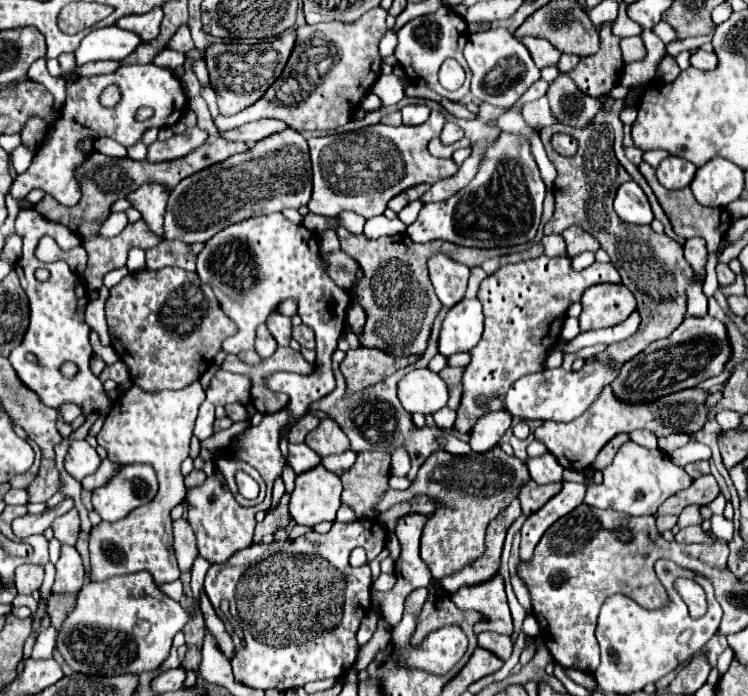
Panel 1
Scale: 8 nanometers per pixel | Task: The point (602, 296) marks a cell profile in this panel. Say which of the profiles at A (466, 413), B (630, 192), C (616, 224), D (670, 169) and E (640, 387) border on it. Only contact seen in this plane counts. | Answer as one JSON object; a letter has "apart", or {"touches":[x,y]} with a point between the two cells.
{"A":{"touches":[595,284]},"B":"apart","C":{"touches":[631,293]},"D":"apart","E":"apart"}

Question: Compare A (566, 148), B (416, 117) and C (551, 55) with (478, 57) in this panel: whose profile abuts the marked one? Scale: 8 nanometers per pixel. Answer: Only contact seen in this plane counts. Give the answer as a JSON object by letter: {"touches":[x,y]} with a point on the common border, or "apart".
{"A":"apart","B":"apart","C":{"touches":[529,53]}}

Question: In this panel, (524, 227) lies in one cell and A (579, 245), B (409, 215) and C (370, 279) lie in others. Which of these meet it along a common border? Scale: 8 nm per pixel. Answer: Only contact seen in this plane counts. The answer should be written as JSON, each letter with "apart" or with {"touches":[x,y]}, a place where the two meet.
{"A":"apart","B":{"touches":[417,215]},"C":{"touches":[447,241]}}

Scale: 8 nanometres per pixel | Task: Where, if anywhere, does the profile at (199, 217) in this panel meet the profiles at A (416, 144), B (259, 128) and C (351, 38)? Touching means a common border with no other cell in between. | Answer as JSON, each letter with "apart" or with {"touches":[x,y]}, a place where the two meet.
{"A":{"touches":[311,171]},"B":{"touches":[270,135]},"C":{"touches":[293,128]}}

